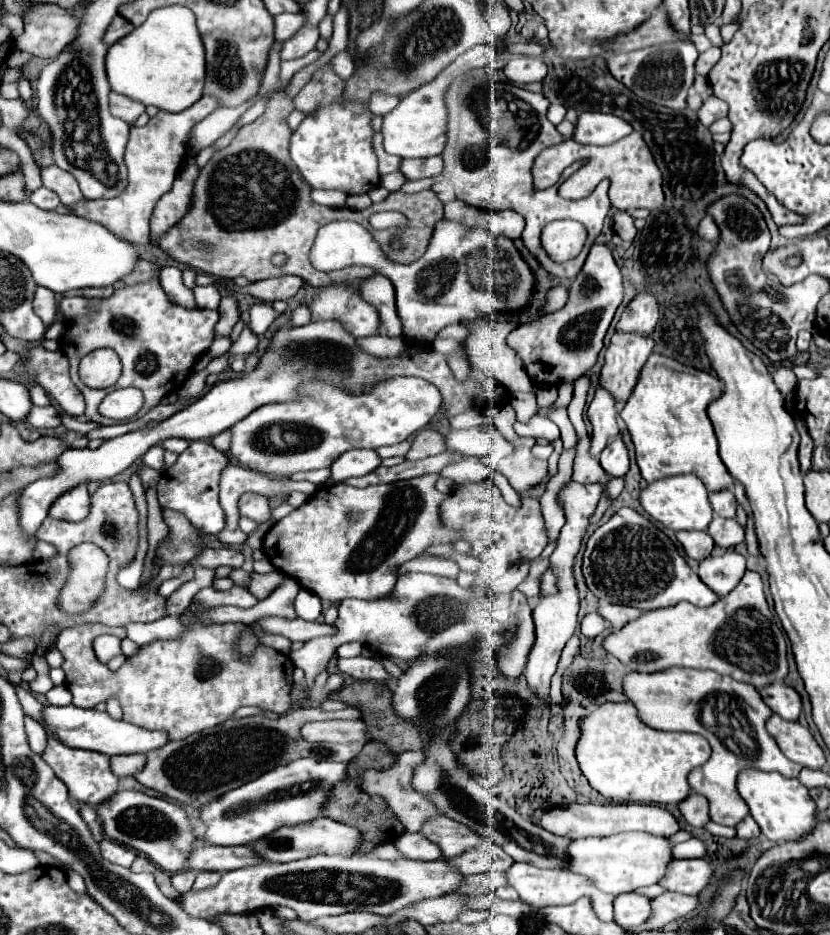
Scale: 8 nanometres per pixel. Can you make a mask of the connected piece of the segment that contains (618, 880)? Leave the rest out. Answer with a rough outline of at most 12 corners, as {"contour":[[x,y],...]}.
{"contour":[[665,836],[579,838],[567,870],[609,894],[659,884],[673,862]]}

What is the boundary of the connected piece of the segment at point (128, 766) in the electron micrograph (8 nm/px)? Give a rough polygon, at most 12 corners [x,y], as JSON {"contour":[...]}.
{"contour":[[145,754],[113,756],[111,770],[117,778],[137,774]]}

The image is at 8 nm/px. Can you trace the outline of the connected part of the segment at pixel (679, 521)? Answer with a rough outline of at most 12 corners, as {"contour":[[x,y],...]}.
{"contour":[[693,474],[641,492],[651,518],[675,532],[707,530],[713,508]]}

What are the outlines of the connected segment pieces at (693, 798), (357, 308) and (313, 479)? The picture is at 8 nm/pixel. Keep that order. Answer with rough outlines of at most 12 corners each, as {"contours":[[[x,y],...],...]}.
{"contours":[[[693,792],[679,804],[683,818],[695,828],[711,820],[707,798]],[[327,286],[311,320],[341,320],[355,338],[373,336],[377,310],[349,286]],[[329,470],[297,472],[294,481],[307,481],[323,485],[329,478]]]}

